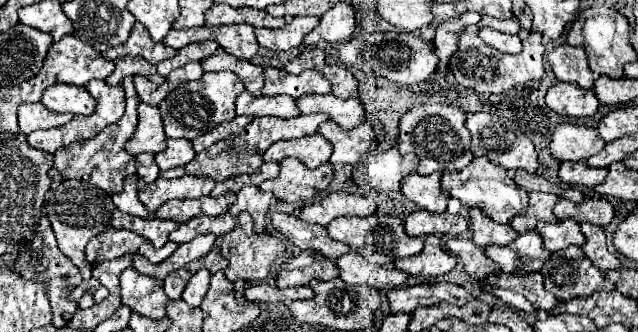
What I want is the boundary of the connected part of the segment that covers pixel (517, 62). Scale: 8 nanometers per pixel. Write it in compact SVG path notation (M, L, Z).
M466 26L464 32L458 34L458 50L450 58L450 72L454 74L456 82L460 82L460 86L472 88L474 92L516 92L516 88L526 88L544 76L542 36L532 32L526 40L522 40L522 44L522 54L502 54L496 48L482 46L478 26Z

